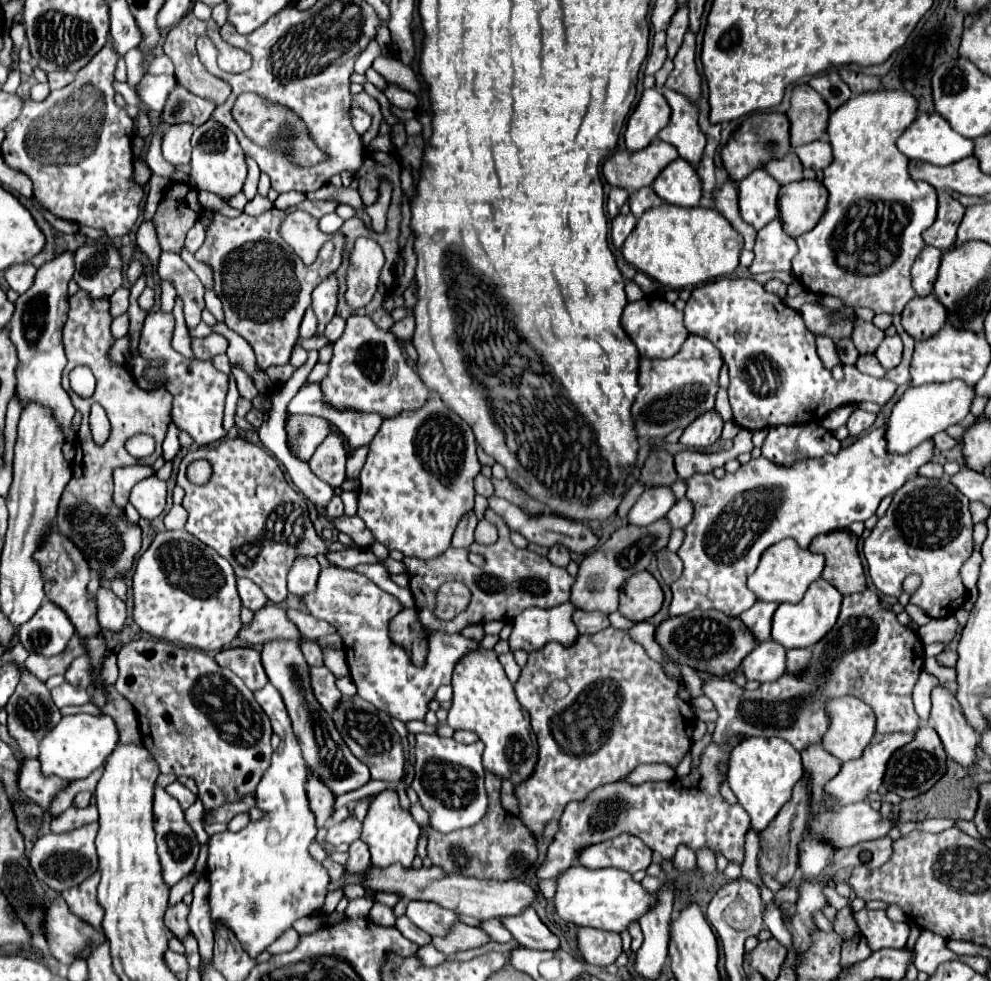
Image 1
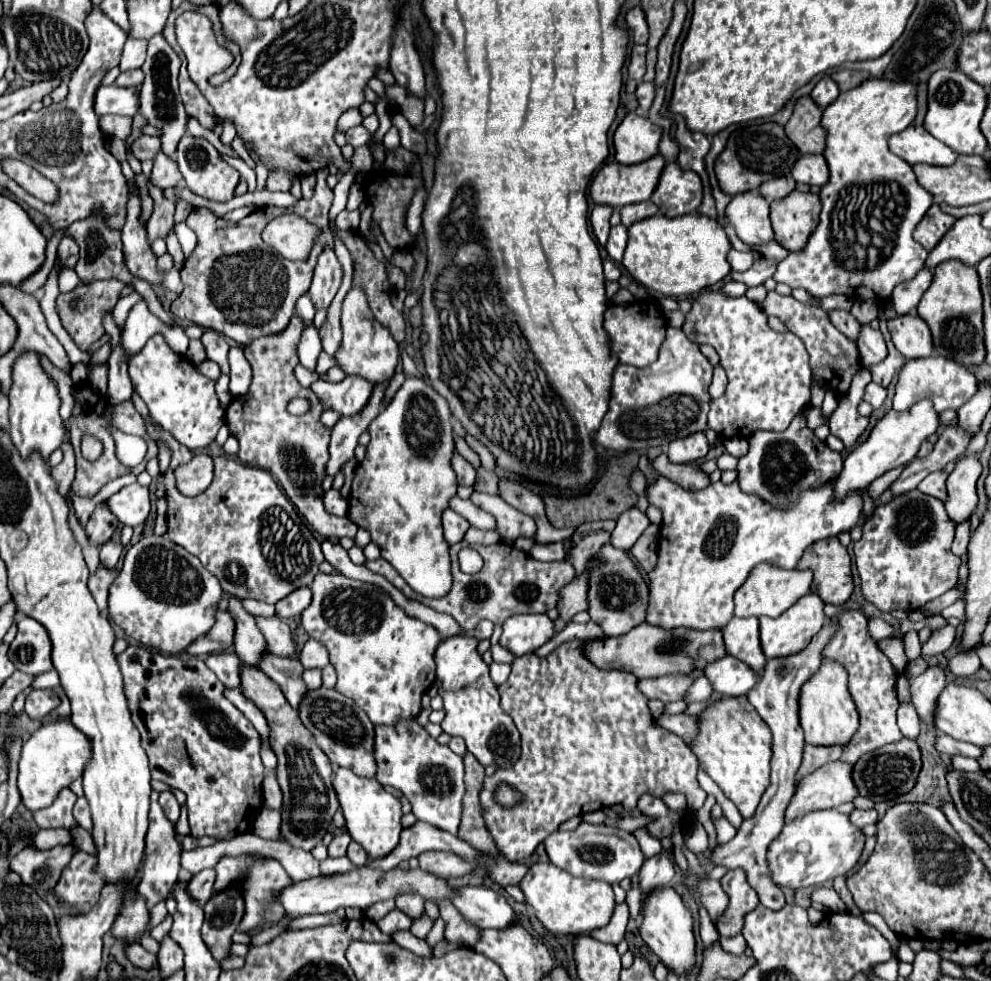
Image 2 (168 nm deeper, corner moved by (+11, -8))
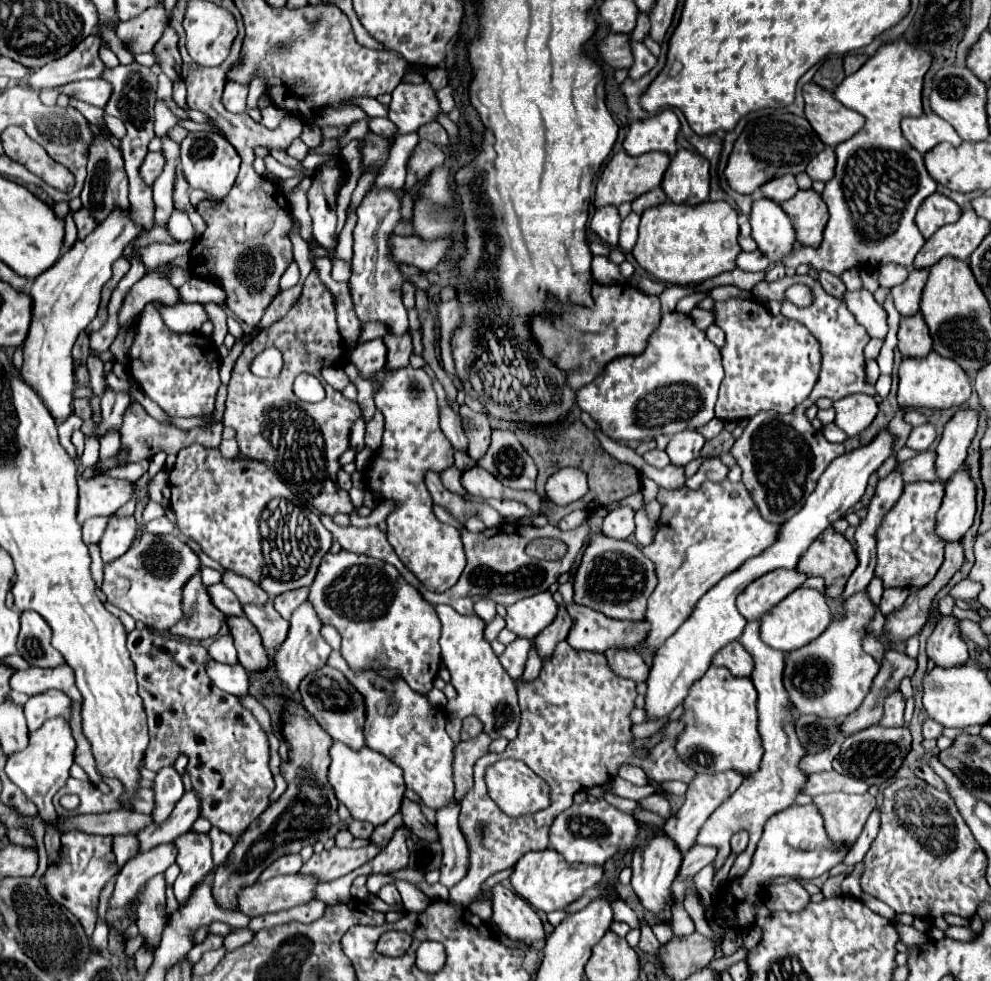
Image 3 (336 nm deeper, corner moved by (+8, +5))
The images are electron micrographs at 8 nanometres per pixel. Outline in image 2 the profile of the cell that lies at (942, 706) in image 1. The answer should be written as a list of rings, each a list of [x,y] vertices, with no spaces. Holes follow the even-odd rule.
[[[929,668],[925,674],[911,680],[911,702],[921,718],[933,728],[933,710],[937,704],[937,694],[945,688],[945,672],[941,668]]]

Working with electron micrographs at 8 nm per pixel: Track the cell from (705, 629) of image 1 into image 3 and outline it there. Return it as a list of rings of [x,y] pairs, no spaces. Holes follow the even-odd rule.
[[[576,603],[566,609],[572,617],[572,629],[566,641],[576,651],[604,653],[610,647],[634,647],[648,633],[646,621],[616,621]]]

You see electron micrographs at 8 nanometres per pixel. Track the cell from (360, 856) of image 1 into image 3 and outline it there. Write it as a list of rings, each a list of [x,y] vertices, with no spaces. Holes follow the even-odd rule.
[[[352,819],[352,821],[348,823],[348,831],[350,831],[354,837],[370,839],[370,835],[372,835],[374,827],[372,827],[370,823],[364,823],[364,821],[356,821],[356,819]]]

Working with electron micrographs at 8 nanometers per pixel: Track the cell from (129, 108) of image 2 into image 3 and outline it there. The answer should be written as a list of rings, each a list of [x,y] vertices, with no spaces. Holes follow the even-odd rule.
[[[104,79],[74,81],[74,83],[68,83],[68,85],[62,85],[56,91],[64,93],[66,97],[74,97],[78,101],[96,105],[96,107],[106,107],[106,103],[108,103],[108,99],[112,95],[112,87]]]

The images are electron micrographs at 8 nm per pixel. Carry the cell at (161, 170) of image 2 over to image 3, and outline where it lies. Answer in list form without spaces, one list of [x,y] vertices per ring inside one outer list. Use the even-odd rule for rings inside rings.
[[[160,151],[148,153],[144,157],[144,163],[140,165],[140,175],[142,175],[142,179],[144,179],[144,183],[148,187],[152,187],[152,183],[156,181],[156,177],[162,173],[162,167],[164,167],[164,157],[162,157]]]

